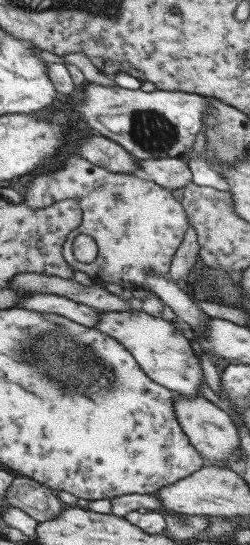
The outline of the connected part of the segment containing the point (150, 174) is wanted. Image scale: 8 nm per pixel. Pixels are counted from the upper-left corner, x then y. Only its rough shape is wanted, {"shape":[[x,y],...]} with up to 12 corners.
{"shape":[[181,158],[136,159],[139,174],[181,189],[191,172]]}

